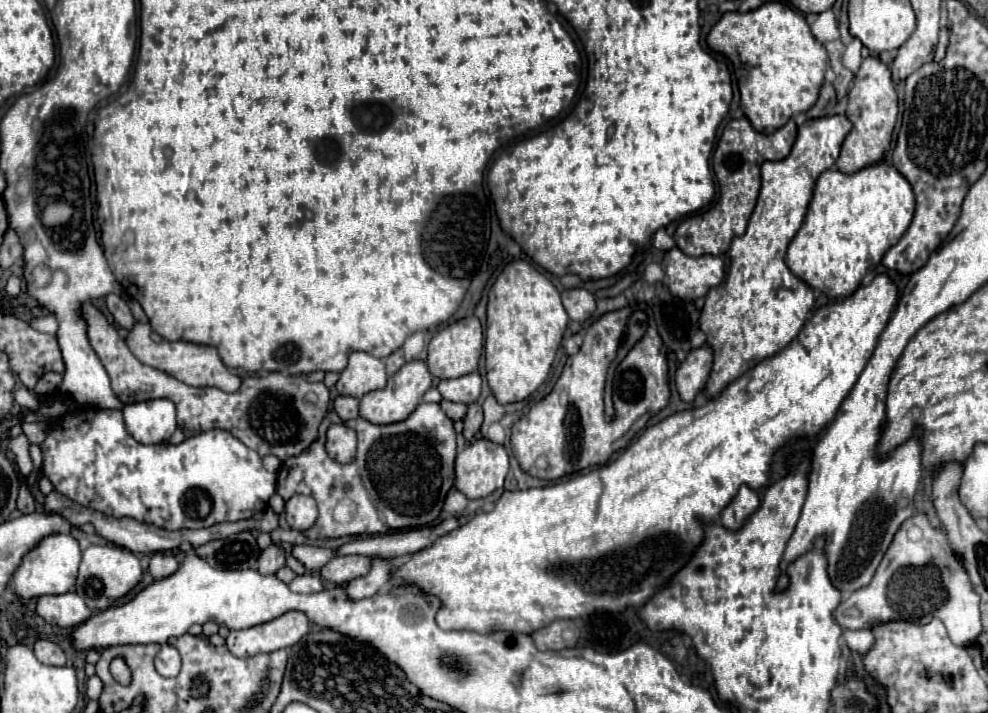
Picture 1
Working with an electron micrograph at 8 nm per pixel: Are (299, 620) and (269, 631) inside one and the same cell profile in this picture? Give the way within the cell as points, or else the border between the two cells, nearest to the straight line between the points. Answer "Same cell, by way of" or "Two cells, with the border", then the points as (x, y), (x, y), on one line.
Same cell, by way of (291, 616)

